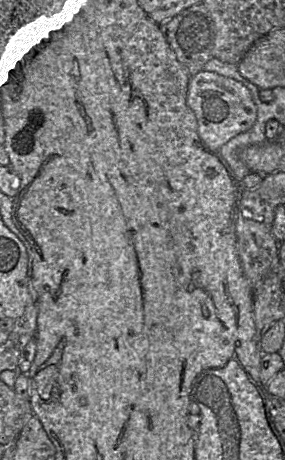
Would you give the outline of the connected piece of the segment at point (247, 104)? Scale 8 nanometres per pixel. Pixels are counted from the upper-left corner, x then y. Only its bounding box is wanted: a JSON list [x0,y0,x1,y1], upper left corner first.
[186,71,256,151]

